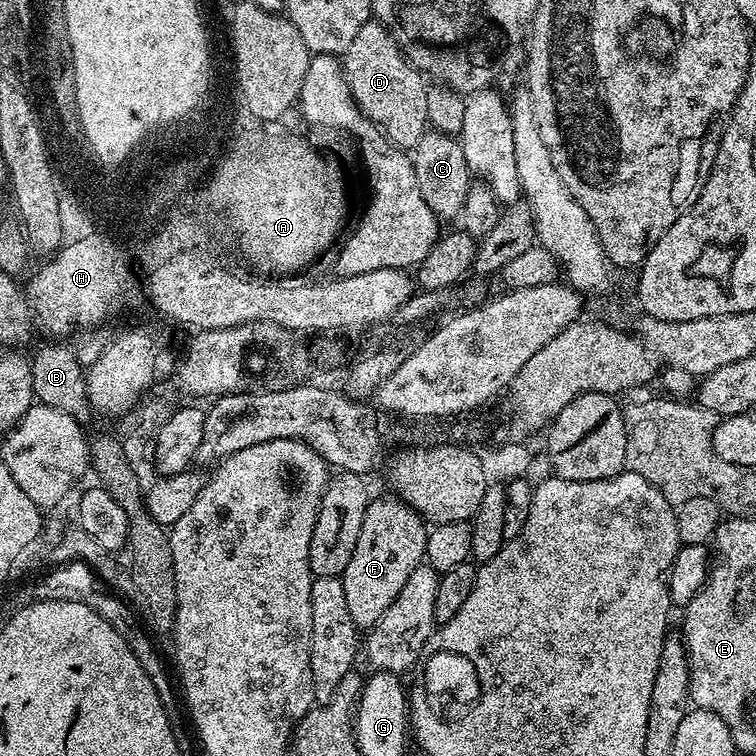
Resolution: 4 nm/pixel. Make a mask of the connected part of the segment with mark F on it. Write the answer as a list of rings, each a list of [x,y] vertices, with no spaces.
[[[395,494],[369,499],[368,513],[362,522],[362,534],[358,534],[358,546],[346,562],[344,575],[340,577],[342,590],[346,592],[346,607],[357,629],[368,630],[390,610],[390,602],[398,598],[406,578],[425,559],[424,551],[430,531],[429,525],[416,509]]]

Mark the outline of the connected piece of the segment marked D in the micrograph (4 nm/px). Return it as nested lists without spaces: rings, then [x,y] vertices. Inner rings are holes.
[[[373,18],[364,23],[362,30],[358,30],[354,42],[350,42],[350,46],[342,53],[342,63],[346,82],[350,86],[352,97],[356,100],[360,110],[365,112],[399,148],[415,149],[416,144],[424,137],[425,131],[429,127],[426,114],[429,89],[424,88],[425,77],[408,61],[408,57],[394,42],[392,35],[383,28],[379,20]]]

